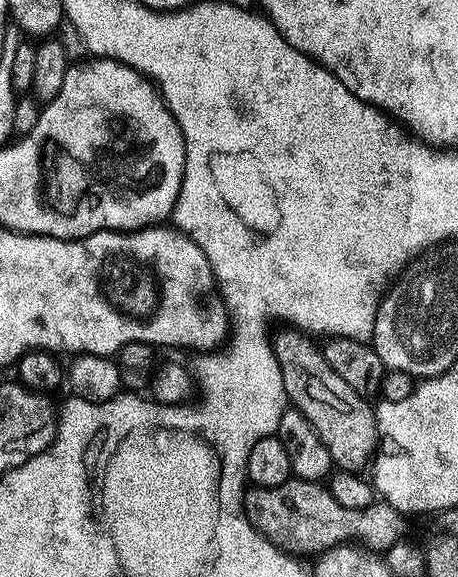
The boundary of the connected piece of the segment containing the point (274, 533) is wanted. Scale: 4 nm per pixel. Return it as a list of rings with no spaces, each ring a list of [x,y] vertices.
[[[290,477],[288,482],[279,484],[275,488],[253,486],[245,492],[245,515],[250,524],[259,531],[271,544],[275,544],[286,554],[302,556],[310,554],[316,556],[324,550],[330,550],[342,544],[356,544],[374,552],[384,552],[394,546],[396,542],[406,537],[406,515],[384,500],[374,500],[365,508],[343,508],[335,496],[331,496],[328,485],[320,482],[304,482],[301,478]]]

